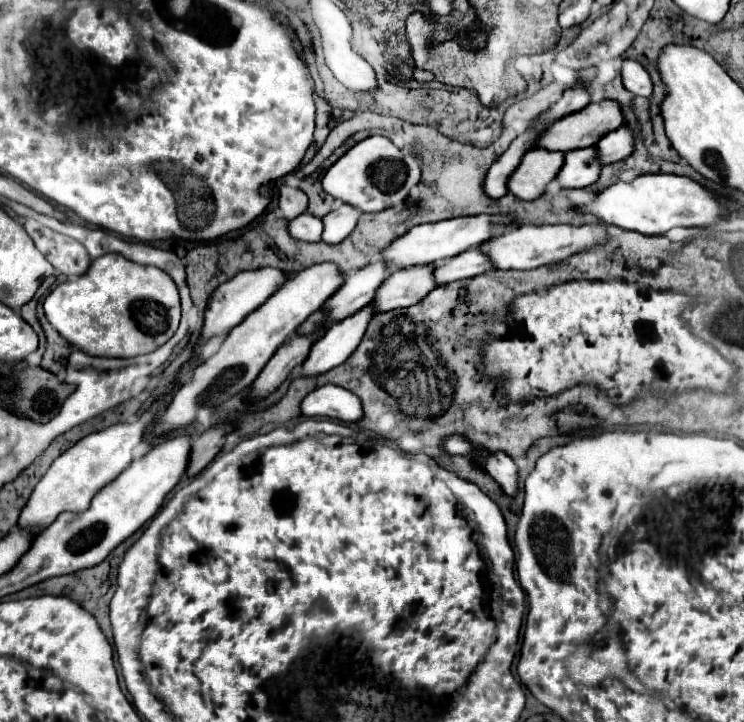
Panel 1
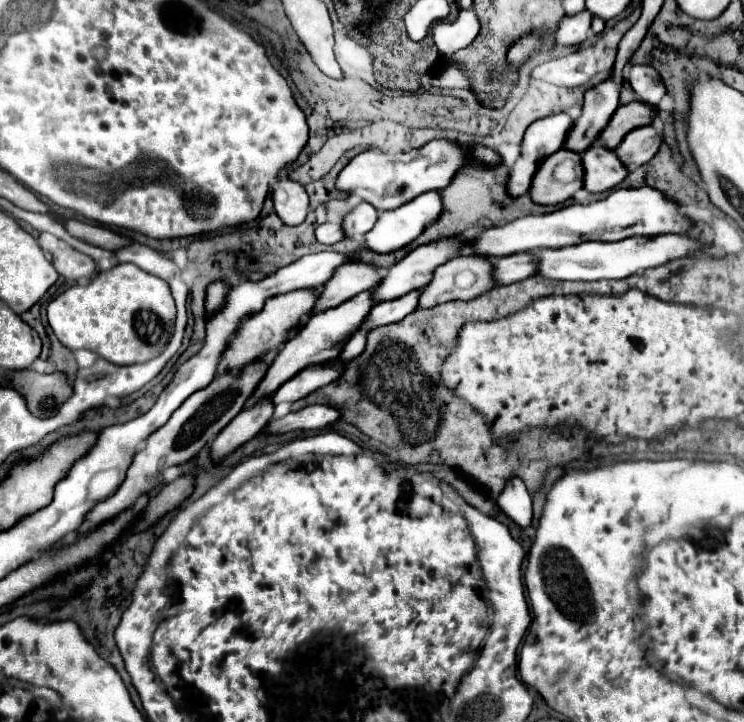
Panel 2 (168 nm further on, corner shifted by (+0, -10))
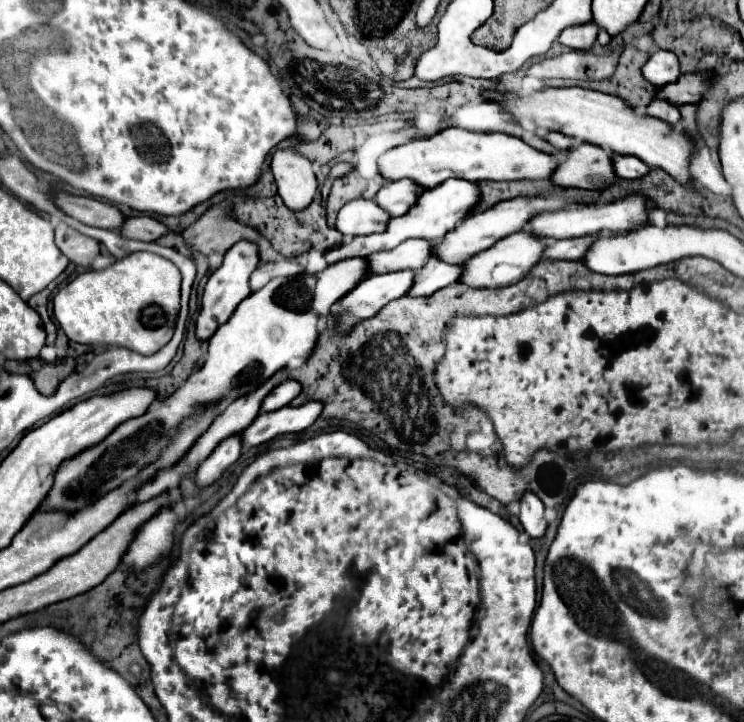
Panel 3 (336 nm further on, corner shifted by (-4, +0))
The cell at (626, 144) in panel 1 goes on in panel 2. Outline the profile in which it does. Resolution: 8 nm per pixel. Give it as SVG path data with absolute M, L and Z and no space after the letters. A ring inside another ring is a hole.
M642 126L628 132L614 152L624 166L642 166L658 152L660 142L662 136L652 126Z

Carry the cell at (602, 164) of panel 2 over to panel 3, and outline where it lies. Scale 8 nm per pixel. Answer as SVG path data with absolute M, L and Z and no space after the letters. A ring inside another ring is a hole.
M614 156L614 172L620 178L636 180L650 174L650 166L646 166L642 160L634 156Z

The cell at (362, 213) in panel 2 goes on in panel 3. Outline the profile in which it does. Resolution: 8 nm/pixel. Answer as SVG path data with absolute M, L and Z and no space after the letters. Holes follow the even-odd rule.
M396 180L382 186L382 190L376 196L376 202L384 210L390 210L390 214L402 216L416 204L416 200L424 194L424 190L426 188L418 186L414 180Z

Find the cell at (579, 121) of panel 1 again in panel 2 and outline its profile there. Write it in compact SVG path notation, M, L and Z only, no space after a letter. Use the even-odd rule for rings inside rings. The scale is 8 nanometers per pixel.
M630 102L626 106L618 106L618 110L612 114L608 126L600 134L606 142L606 148L614 150L632 128L650 124L652 116L654 116L654 106L650 106L646 102Z

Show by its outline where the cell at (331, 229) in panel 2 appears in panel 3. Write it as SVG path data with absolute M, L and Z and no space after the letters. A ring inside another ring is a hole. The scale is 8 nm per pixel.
M352 200L344 204L338 212L336 230L340 230L344 238L366 236L374 232L384 232L390 218L392 216L374 200Z

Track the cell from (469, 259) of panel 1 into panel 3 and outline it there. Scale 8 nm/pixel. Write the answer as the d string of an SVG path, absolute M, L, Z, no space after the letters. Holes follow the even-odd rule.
M582 236L582 238L570 238L570 240L556 240L550 244L550 250L546 250L544 258L566 258L566 260L582 260L592 244L596 242L596 236Z

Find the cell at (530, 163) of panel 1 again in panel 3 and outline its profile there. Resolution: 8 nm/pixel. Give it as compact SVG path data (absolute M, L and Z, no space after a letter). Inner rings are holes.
M580 144L578 150L568 152L568 160L562 162L552 182L558 186L576 186L586 190L606 190L616 180L612 154L594 146L594 144Z

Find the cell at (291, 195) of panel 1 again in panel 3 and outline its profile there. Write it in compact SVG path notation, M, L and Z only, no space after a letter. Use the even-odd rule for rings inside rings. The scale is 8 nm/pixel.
M276 150L270 170L280 198L286 202L286 206L290 206L290 210L302 210L312 202L318 184L314 166L304 154L294 150Z

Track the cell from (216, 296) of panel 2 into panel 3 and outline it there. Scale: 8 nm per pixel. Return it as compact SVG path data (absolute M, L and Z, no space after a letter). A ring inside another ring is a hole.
M248 240L236 242L236 244L224 254L224 264L208 278L206 288L204 288L202 310L200 310L198 320L196 320L196 338L198 338L198 340L208 340L208 338L218 330L218 326L222 326L224 322L228 322L228 318L234 314L236 306L250 294L248 280L250 280L252 272L256 270L258 262L260 262L258 246L256 246L254 242L248 242Z

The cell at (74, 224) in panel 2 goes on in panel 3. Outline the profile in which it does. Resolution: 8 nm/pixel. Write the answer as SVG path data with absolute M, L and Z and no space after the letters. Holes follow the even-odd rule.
M136 216L136 218L128 218L120 230L122 236L132 238L132 240L146 240L146 242L156 242L158 238L170 234L170 230L148 216Z

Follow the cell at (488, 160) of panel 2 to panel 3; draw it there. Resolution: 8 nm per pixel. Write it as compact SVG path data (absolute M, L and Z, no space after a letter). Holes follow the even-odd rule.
M444 128L434 136L416 138L410 144L388 150L378 160L380 172L390 180L410 178L426 188L436 188L444 180L464 178L472 182L480 180L546 180L558 168L558 162L540 150L534 150L520 138L508 134L478 134L462 128Z

